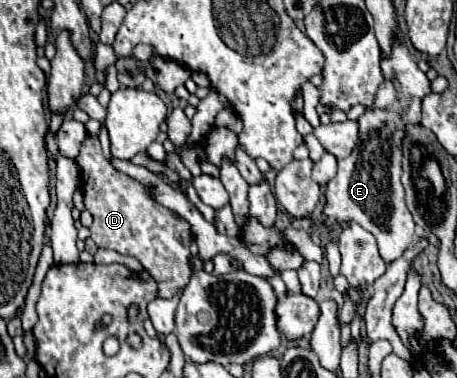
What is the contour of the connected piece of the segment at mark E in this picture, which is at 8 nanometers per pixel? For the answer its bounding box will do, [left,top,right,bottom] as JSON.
[322,30,430,264]

